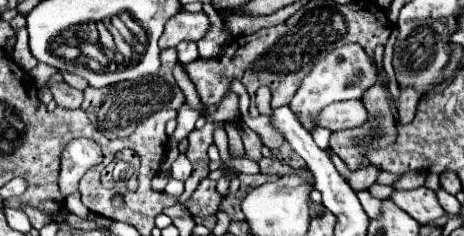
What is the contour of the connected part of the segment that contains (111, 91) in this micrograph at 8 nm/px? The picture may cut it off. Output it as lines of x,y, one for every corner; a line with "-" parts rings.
165,49
161,51
161,67
163,71
149,77
149,79
139,79
139,85
127,81
127,83
117,83
111,85
107,89
85,89
85,99
81,109
89,115
91,123
109,139
119,139
119,137
127,137
135,131
135,127
149,117
151,113
163,109
163,107
171,107
171,109
179,109
185,105
185,95
179,89
175,77
173,77
173,67
175,67
175,49

